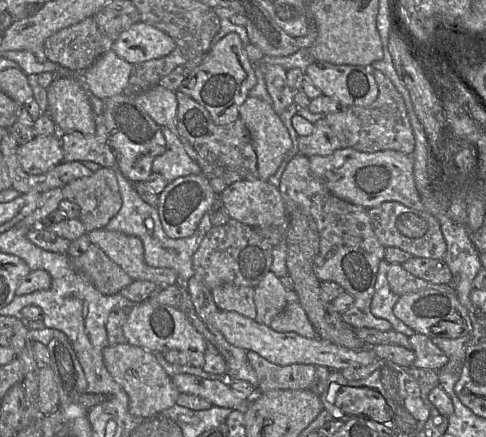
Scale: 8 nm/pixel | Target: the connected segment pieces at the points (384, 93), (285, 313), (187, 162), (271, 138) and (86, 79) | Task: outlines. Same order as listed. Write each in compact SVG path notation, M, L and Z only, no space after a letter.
M372 69L372 75L378 86L378 96L372 104L365 107L348 107L324 115L324 120L338 137L341 148L353 148L365 153L394 150L411 155L415 149L415 138L404 100L390 79L381 71Z
M299 302L288 305L272 320L270 327L276 332L294 332L308 339L318 337L316 330Z
M161 127L166 140L166 150L152 162L152 173L161 174L168 183L176 178L199 174L200 167L191 159L177 136L166 127Z
M257 97L246 98L239 107L239 118L245 124L254 146L258 178L269 181L291 149L288 130L272 105Z
M110 50L82 73L81 81L87 91L105 101L114 95L127 93L132 66Z

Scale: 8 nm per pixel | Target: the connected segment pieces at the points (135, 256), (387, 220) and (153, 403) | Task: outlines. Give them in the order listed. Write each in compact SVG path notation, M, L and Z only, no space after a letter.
M106 227L89 232L88 237L91 244L100 247L133 280L151 281L159 286L177 285L180 282L173 269L147 265L143 243L138 237L110 231Z
M386 201L369 208L371 225L378 241L384 247L396 247L410 253L413 257L441 260L446 253L446 242L439 221L427 211L407 208L395 201Z
M129 343L108 345L103 350L106 367L129 396L129 411L134 416L148 417L175 404L180 394L171 377L158 363L155 353Z

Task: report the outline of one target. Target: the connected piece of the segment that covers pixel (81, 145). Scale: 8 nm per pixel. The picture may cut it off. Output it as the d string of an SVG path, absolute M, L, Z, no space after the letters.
M96 117L96 132L92 135L80 132L61 133L63 162L90 161L103 168L117 167L117 159L108 141L108 132L103 122Z

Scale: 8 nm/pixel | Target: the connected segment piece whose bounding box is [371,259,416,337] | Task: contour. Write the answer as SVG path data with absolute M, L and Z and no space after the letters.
M385 259L381 260L378 266L371 312L376 318L390 322L396 332L400 332L407 337L413 336L416 332L394 315L393 308L400 296L396 295L390 288L387 281L388 269L389 263Z

